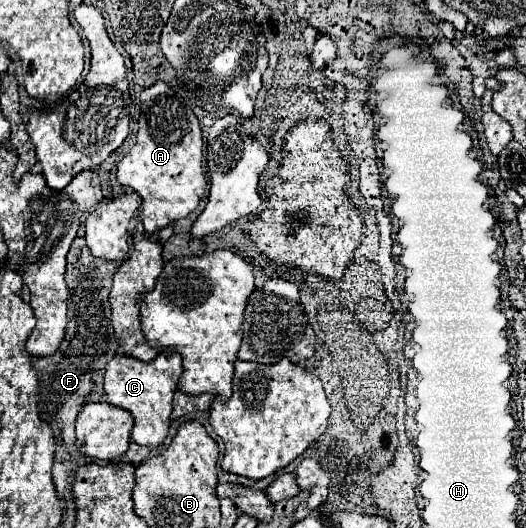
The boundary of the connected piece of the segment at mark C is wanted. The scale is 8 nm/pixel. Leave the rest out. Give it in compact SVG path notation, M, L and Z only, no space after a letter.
M162 351L150 363L142 363L134 357L114 355L110 365L106 367L104 393L108 403L120 409L126 409L134 417L132 441L146 447L158 447L168 437L170 413L172 413L172 397L176 391L176 383L182 375L182 359L176 351Z

